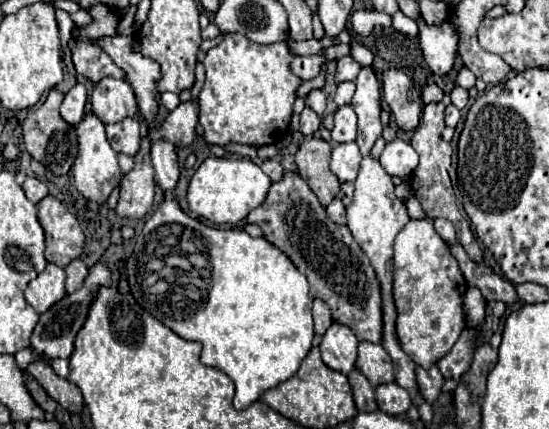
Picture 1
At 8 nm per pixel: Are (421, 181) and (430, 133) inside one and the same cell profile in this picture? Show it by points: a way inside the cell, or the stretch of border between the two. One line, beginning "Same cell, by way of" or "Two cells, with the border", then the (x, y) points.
Same cell, by way of (435, 157)

